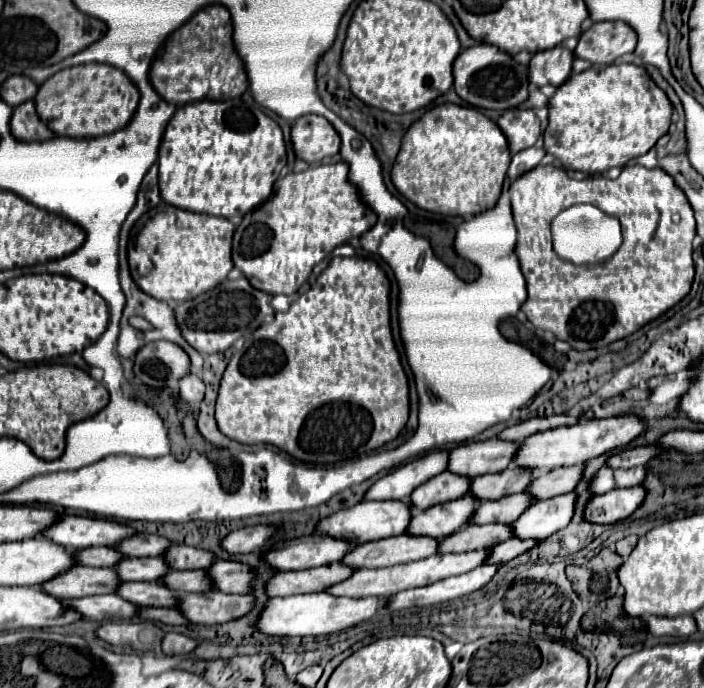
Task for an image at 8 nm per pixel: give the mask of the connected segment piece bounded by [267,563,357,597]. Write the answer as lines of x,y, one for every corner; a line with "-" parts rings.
333,563
303,571
281,571
267,583
267,593
271,597
287,597
297,593
325,591
333,583
341,583
349,579
349,573
353,571
357,571
357,567
349,567
345,563

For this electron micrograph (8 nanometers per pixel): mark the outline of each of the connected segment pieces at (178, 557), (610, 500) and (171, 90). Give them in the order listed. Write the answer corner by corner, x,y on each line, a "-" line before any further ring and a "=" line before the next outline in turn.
175,545
171,547
165,557
167,565
171,569
205,569
211,567
215,563
215,555
211,551
205,549
197,549
197,547
187,547
187,545
=
629,487
629,489
613,489
603,495
595,495
585,509
585,519
591,523
617,523
635,513
645,501
645,487
=
207,5
167,37
151,65
155,91
175,107
197,99
235,99
249,89
241,57
233,45
233,21
223,5

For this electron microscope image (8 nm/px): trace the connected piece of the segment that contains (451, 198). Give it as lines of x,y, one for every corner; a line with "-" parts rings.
445,103
429,109
407,129
391,181
401,195
425,211
475,215
497,205
509,163
509,143
497,123
475,107

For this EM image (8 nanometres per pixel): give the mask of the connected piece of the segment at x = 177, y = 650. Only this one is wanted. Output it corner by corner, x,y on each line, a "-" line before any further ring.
167,633
161,647
163,647
163,653
167,655
183,655
183,653
191,653
193,649
197,649
199,641
181,633

